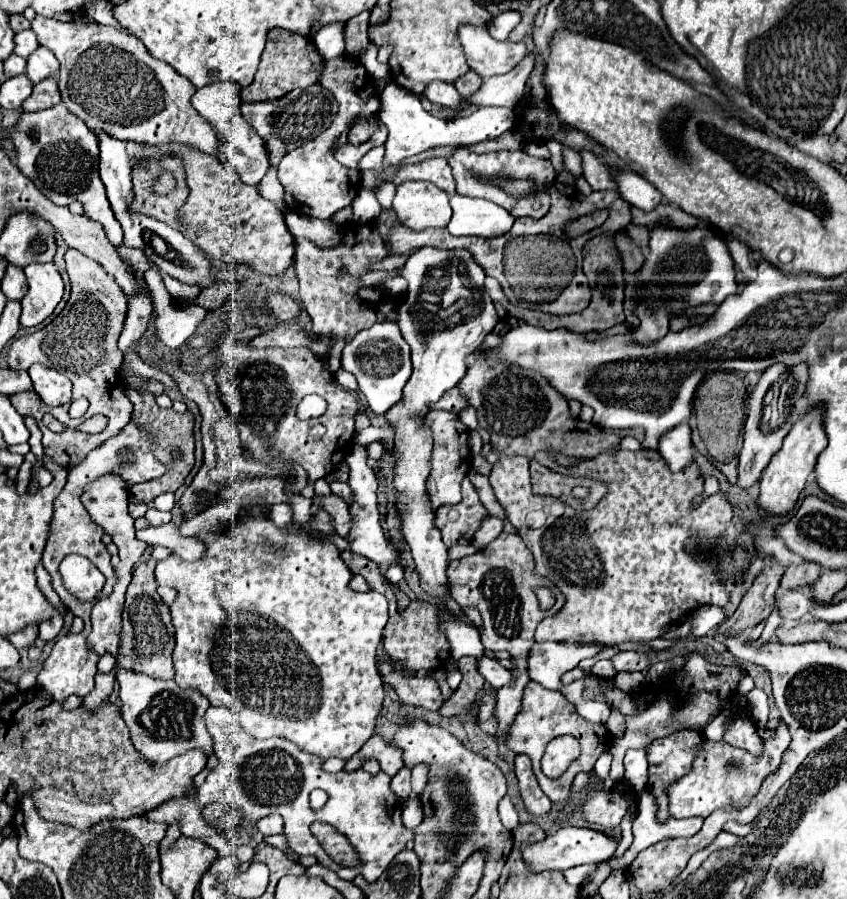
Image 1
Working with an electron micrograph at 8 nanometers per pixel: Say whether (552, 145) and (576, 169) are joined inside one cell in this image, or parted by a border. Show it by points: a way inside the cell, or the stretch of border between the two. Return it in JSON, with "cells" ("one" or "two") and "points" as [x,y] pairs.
{"cells":"two","points":[[564,145],[562,152],[564,169]]}

